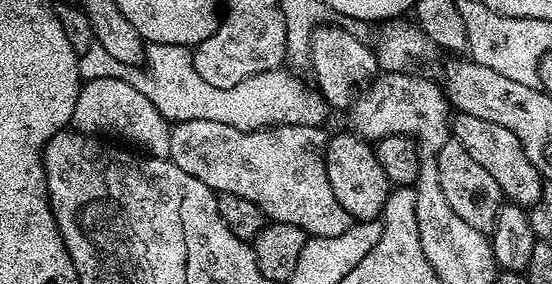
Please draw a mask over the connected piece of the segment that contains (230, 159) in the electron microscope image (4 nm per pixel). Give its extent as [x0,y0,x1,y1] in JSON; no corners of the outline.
[168,119,354,237]

